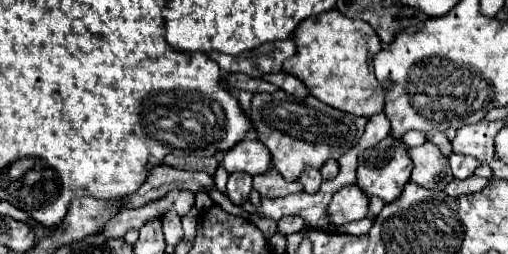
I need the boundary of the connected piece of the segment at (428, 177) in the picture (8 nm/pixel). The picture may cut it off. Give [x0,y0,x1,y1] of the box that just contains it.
[407,141,453,191]

